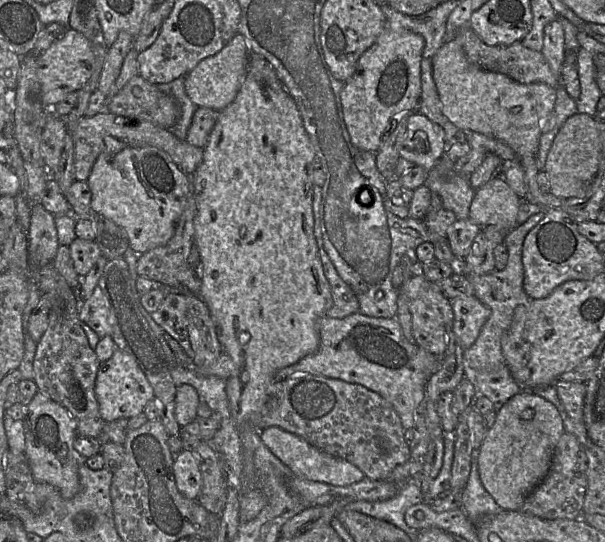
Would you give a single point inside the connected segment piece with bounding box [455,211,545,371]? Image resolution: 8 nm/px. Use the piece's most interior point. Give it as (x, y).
(502, 291)

